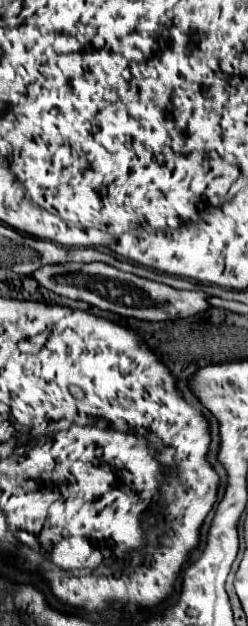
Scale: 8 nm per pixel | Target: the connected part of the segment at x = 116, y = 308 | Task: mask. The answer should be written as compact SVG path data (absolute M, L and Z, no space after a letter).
M62 264L62 266L46 266L38 272L34 272L34 278L48 290L72 298L82 300L88 304L94 304L102 310L116 312L126 318L138 318L138 320L152 320L152 322L166 322L166 320L178 320L178 318L190 318L196 314L202 314L210 308L210 302L206 300L206 292L188 292L188 290L176 290L166 284L140 278L136 274L126 274L114 266L106 264Z

